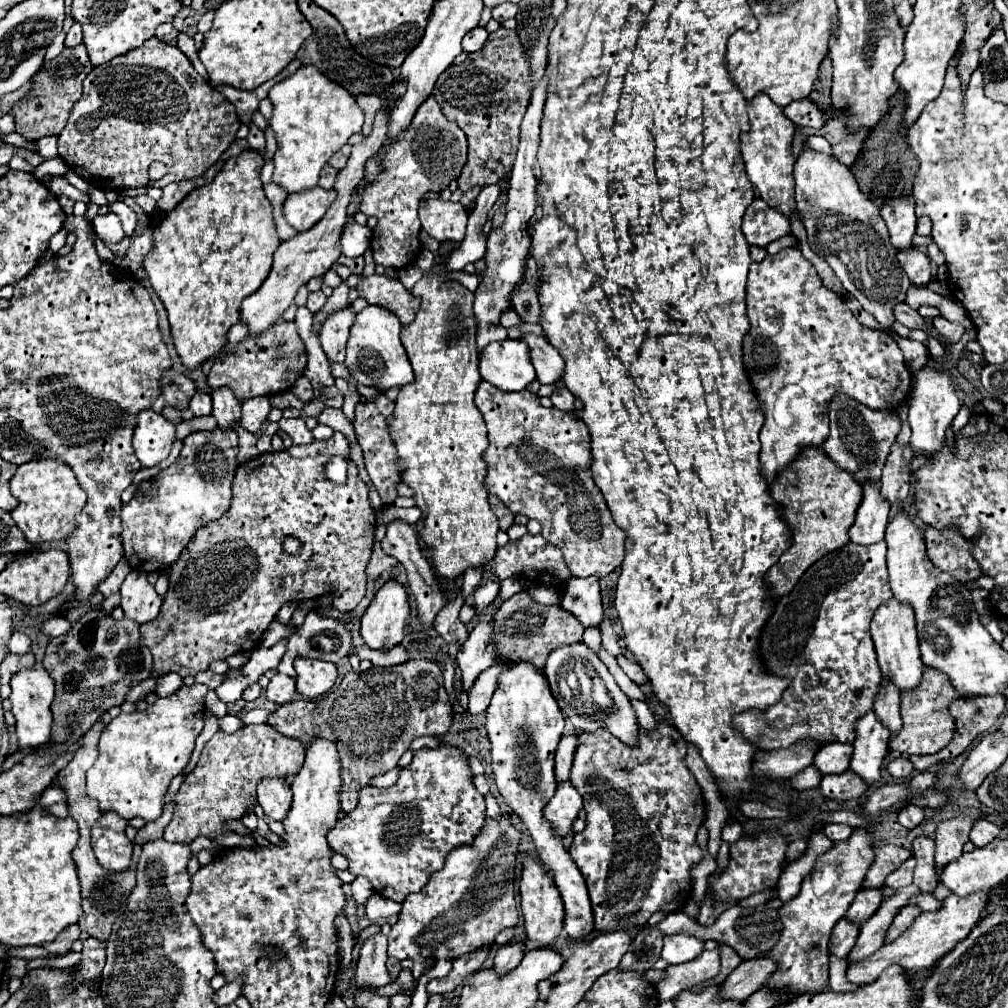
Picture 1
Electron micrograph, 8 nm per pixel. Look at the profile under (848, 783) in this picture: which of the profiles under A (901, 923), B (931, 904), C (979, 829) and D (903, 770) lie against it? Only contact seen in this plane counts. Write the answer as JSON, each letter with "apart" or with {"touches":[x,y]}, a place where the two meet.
{"A":"apart","B":"apart","C":"apart","D":"apart"}

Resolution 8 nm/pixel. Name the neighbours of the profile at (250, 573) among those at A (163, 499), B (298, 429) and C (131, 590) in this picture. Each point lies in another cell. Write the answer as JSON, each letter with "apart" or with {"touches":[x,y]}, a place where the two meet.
{"A":{"touches":[209,521]},"B":{"touches":[303,443]},"C":{"touches":[156,616]}}

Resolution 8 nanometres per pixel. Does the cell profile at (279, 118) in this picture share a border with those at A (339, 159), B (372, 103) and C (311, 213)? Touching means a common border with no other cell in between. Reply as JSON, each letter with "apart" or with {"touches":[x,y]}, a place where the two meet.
{"A":{"touches":[337,151]},"B":{"touches":[363,113]},"C":{"touches":[302,190]}}

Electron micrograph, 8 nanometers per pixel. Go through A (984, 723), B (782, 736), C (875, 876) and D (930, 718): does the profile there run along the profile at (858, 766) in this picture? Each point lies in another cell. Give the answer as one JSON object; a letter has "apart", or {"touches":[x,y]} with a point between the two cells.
{"A":"apart","B":{"touches":[856,722]},"C":"apart","D":{"touches":[888,742]}}

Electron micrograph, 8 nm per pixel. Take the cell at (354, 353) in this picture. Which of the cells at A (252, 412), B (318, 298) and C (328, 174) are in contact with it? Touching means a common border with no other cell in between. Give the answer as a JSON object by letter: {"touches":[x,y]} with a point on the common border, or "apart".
{"A":"apart","B":"apart","C":"apart"}

